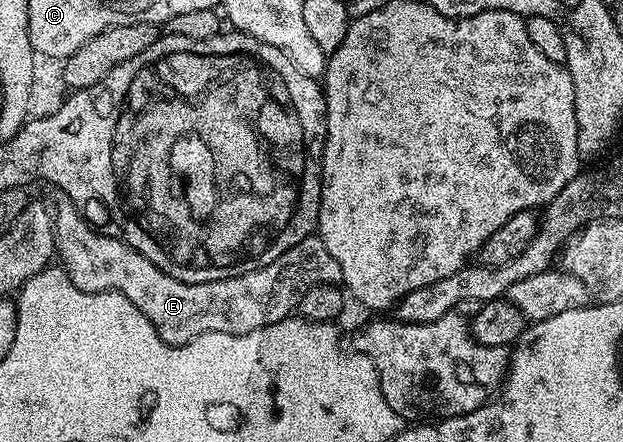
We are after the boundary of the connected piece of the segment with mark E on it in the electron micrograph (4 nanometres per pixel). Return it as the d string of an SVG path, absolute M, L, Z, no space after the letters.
M65 196L53 206L55 216L55 253L69 280L85 292L117 290L133 308L140 310L170 346L183 346L209 332L248 334L292 317L301 296L318 282L334 286L342 283L341 264L333 260L318 236L293 244L289 252L277 256L273 264L248 274L216 282L182 282L157 268L141 252L116 238L101 234L86 222Z

